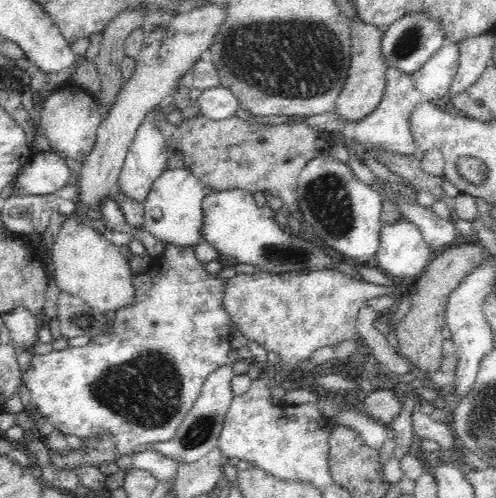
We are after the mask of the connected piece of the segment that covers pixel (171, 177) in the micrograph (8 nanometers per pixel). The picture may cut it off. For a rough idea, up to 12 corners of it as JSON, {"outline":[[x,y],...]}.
{"outline":[[166,167],[143,202],[143,228],[170,245],[202,242],[200,179]]}

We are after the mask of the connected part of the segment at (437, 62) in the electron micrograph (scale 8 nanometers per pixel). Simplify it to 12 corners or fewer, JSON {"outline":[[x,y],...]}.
{"outline":[[447,42],[413,75],[428,101],[450,94],[458,43]]}

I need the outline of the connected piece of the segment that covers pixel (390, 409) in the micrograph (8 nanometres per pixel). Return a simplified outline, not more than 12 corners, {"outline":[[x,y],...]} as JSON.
{"outline":[[378,389],[364,398],[366,413],[389,425],[403,406],[397,389]]}

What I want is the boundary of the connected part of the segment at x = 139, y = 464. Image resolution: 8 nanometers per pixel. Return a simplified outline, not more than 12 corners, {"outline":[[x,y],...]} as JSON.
{"outline":[[152,449],[116,458],[120,468],[148,470],[159,482],[177,478],[178,462]]}

